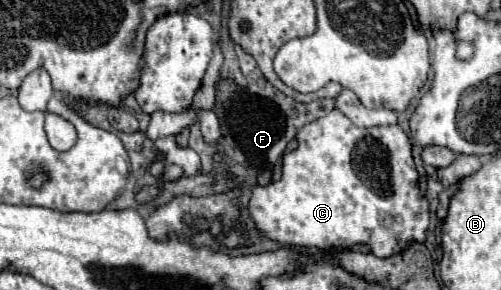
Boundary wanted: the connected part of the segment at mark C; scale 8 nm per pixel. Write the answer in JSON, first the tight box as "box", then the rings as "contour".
{"box":[247,109,429,257],"contour":[[[333,109],[329,115],[307,123],[305,127],[299,129],[297,133],[297,149],[291,153],[283,155],[283,175],[277,183],[269,183],[269,185],[257,185],[251,189],[251,199],[247,205],[247,211],[251,215],[251,219],[255,221],[255,227],[265,233],[267,239],[271,241],[279,241],[283,245],[297,245],[297,247],[317,247],[317,249],[329,249],[329,247],[353,247],[353,245],[367,245],[369,251],[377,257],[391,257],[399,251],[403,251],[405,247],[409,247],[411,243],[425,243],[425,233],[429,229],[429,201],[425,195],[419,193],[419,173],[415,169],[413,157],[411,157],[411,141],[409,135],[399,127],[371,127],[371,129],[361,129],[357,125],[353,125],[341,111]]]}

